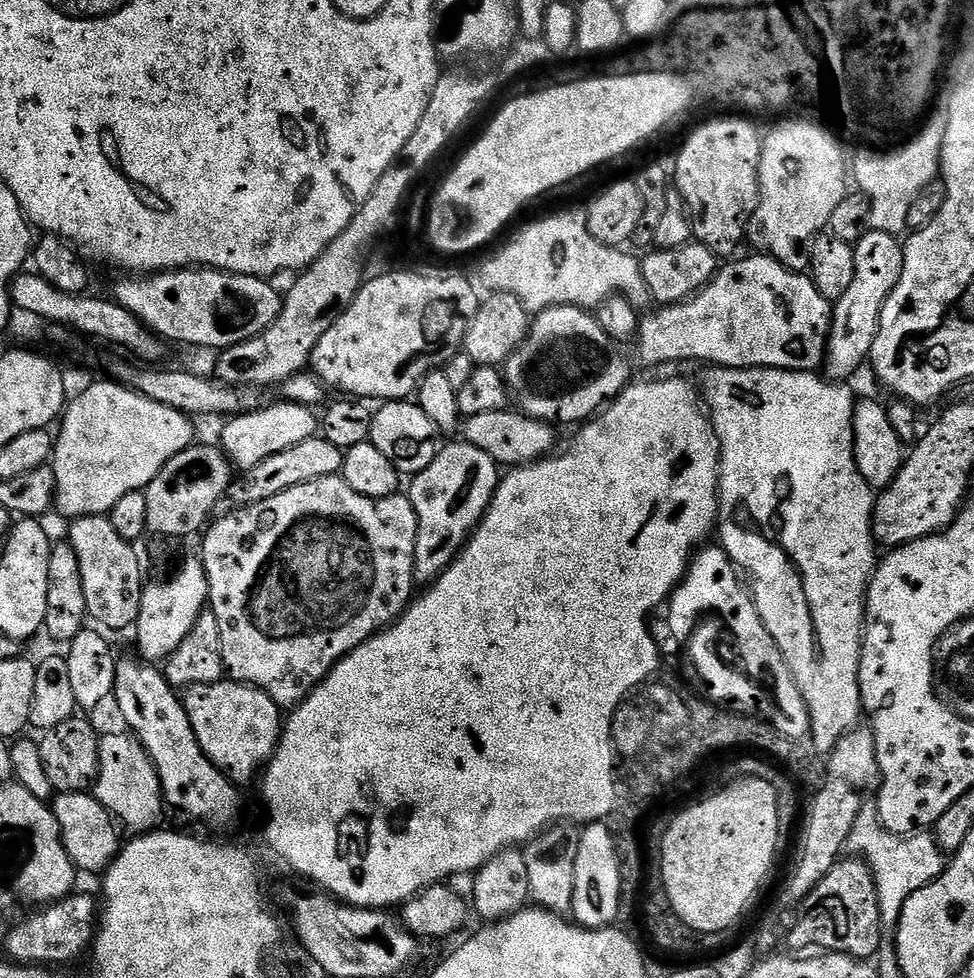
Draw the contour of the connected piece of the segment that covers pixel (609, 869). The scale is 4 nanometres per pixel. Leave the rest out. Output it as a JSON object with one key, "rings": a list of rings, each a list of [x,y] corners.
{"rings":[[[593,822],[579,829],[571,915],[582,928],[598,929],[615,925],[620,914],[619,856],[613,829],[608,829],[606,825],[604,822]]]}

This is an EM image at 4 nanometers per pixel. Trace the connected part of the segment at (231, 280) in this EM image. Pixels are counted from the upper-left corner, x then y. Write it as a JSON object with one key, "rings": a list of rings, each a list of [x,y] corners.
{"rings":[[[193,266],[177,268],[171,272],[155,274],[124,274],[113,286],[111,295],[116,303],[122,305],[130,314],[134,314],[151,332],[165,341],[177,340],[180,344],[193,344],[196,348],[216,348],[223,350],[246,342],[262,330],[266,330],[278,318],[282,303],[281,293],[271,288],[267,279],[259,276],[247,276],[237,272],[225,272],[219,268]]]}

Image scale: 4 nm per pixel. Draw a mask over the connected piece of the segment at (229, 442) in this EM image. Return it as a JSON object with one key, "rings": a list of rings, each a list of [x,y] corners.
{"rings":[[[279,402],[269,408],[257,407],[251,412],[242,412],[231,417],[228,424],[220,432],[219,447],[223,448],[237,473],[258,466],[258,462],[270,458],[270,454],[278,454],[281,450],[290,450],[290,446],[298,446],[298,442],[306,442],[306,438],[317,435],[318,416],[306,404],[289,404]]]}

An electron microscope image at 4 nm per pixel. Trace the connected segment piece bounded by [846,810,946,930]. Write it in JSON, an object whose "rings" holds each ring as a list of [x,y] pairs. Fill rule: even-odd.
{"rings":[[[872,810],[860,811],[850,830],[846,848],[853,857],[867,864],[869,872],[872,873],[878,894],[880,922],[888,930],[895,929],[896,923],[900,921],[904,903],[920,888],[933,884],[946,867],[945,853],[936,845],[935,835],[895,836],[893,832],[882,827],[880,817]]]}

